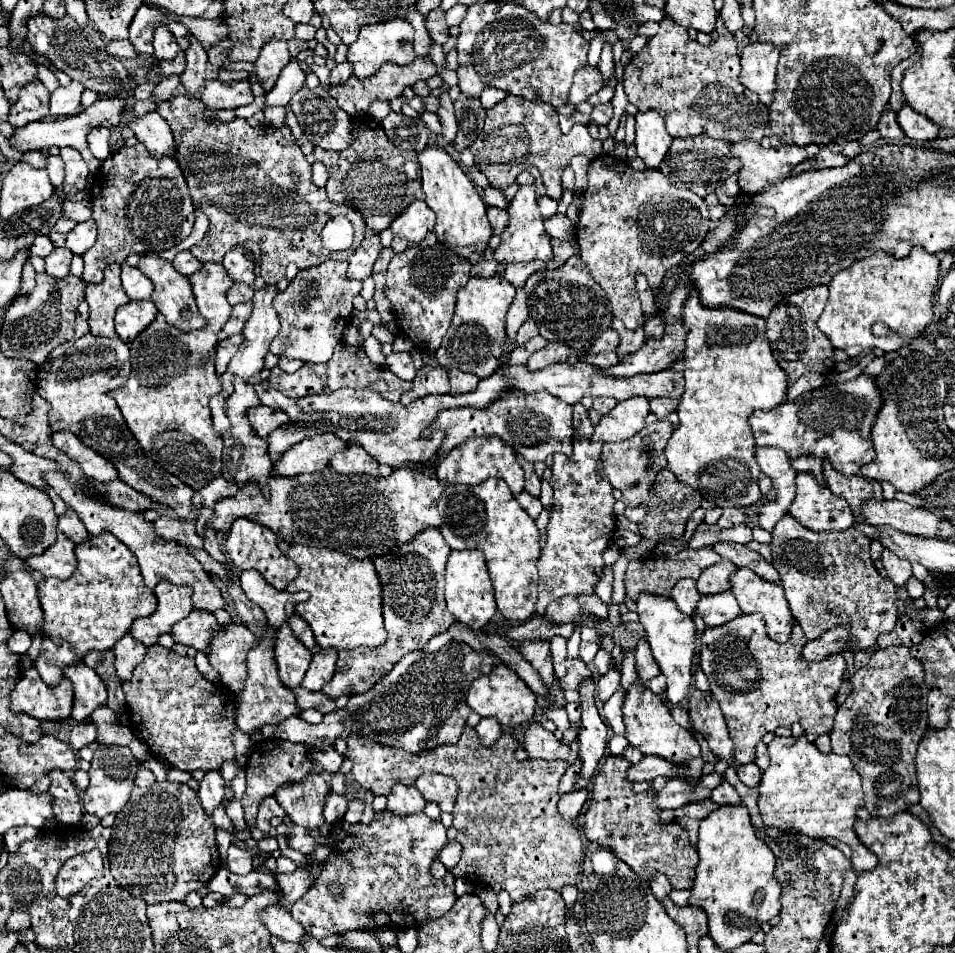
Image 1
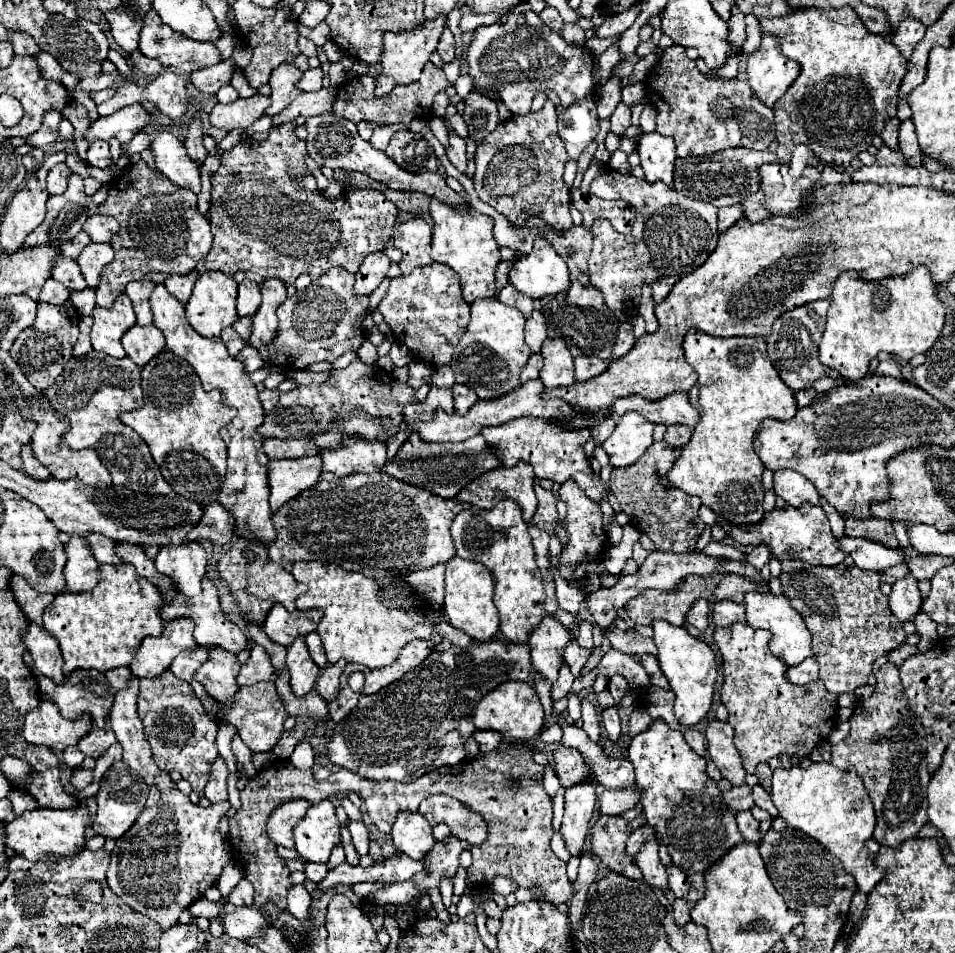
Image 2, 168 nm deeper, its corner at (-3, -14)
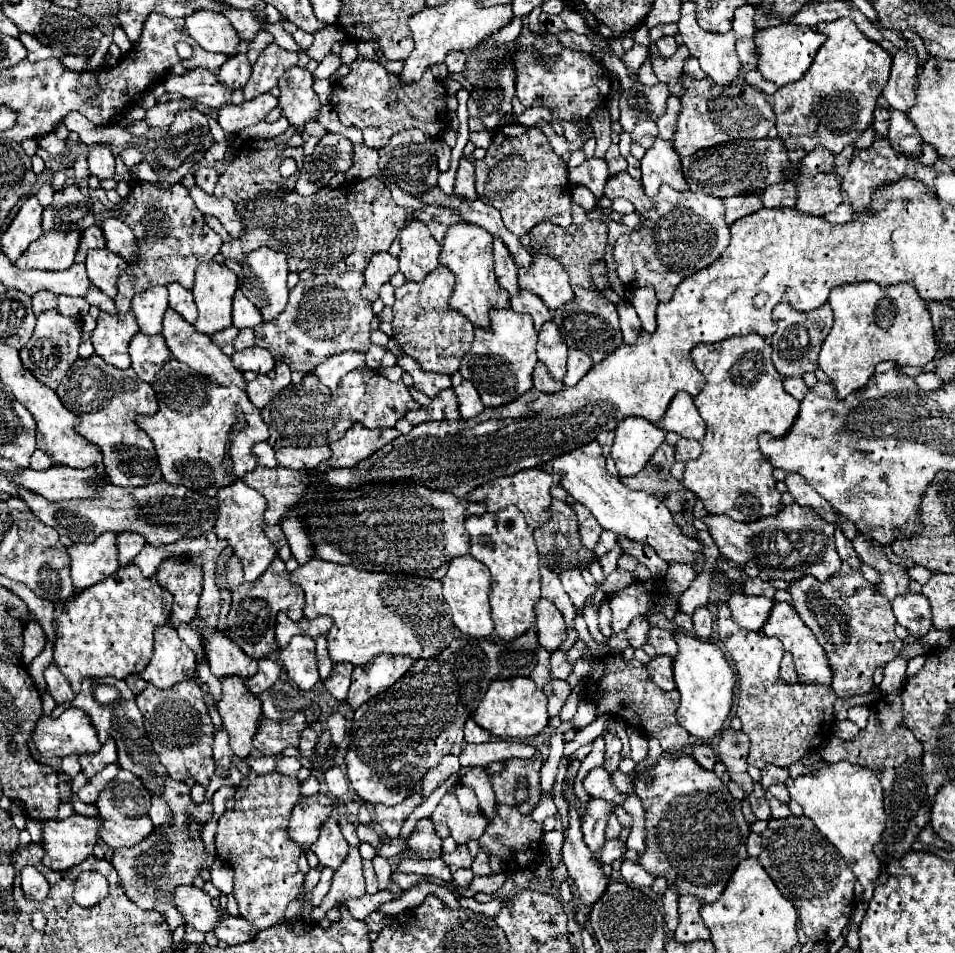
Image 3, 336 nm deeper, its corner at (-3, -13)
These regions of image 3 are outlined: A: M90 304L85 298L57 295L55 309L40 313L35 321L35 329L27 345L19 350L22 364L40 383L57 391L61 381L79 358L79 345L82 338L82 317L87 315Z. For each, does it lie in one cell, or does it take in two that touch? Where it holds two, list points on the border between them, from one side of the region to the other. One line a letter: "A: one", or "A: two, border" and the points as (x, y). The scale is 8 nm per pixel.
A: two, border (56, 308), (58, 312), (66, 316), (77, 315), (80, 318)

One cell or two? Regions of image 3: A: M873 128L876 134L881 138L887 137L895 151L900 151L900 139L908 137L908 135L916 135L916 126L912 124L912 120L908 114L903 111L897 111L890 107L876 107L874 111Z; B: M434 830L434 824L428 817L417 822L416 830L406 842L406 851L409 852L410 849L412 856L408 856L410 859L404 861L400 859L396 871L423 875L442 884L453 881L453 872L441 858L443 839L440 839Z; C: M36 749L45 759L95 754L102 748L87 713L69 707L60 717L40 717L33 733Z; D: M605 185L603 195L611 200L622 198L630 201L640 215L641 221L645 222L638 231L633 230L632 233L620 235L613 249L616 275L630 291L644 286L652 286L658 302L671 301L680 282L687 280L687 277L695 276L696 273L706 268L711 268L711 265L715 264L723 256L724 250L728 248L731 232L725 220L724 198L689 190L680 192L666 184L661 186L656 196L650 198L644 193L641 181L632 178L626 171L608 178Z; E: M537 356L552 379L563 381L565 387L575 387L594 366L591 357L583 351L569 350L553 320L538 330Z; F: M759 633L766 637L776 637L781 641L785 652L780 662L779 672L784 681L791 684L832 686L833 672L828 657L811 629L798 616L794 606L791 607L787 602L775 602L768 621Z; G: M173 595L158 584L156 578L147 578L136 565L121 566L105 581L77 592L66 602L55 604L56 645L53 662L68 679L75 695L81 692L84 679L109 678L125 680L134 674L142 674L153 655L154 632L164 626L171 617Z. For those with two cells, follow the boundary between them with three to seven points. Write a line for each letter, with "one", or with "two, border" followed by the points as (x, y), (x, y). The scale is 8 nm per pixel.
A: two, border (887, 109), (888, 123), (887, 136)
B: two, border (411, 856), (425, 859), (440, 857)
C: one
D: one
E: two, border (569, 350), (566, 356), (566, 370), (563, 380)
F: two, border (785, 652), (787, 651), (792, 657), (798, 682)
G: one

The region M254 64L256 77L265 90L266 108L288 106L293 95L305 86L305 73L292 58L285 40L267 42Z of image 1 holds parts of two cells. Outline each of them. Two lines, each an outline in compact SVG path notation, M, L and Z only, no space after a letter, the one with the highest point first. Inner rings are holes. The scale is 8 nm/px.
M271 40L261 49L257 61L254 62L254 72L260 82L260 86L265 90L265 94L273 89L273 85L277 83L278 76L280 76L283 68L289 64L291 58L292 56L285 40Z
M291 58L289 64L283 68L278 76L277 83L273 85L273 89L265 94L265 107L269 108L288 106L293 95L305 86L305 73L301 69L296 58Z

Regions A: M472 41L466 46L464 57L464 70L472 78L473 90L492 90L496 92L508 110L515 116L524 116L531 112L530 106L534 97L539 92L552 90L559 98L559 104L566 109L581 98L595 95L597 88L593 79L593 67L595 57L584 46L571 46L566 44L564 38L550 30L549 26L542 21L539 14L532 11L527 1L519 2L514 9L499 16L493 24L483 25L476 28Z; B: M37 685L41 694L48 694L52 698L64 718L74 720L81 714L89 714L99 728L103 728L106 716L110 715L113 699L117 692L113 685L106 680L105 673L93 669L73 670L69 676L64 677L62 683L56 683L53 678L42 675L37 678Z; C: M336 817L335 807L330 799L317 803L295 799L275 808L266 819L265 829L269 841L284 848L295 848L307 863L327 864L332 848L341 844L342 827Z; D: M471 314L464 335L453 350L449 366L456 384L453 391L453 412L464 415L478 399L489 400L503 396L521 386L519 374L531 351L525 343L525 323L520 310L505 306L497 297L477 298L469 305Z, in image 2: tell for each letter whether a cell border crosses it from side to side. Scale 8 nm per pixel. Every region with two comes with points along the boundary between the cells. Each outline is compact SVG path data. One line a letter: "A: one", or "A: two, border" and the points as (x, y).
A: one
B: one
C: two, border (311, 803), (292, 829), (292, 840), (295, 847)
D: two, border (456, 383), (468, 385), (479, 398)

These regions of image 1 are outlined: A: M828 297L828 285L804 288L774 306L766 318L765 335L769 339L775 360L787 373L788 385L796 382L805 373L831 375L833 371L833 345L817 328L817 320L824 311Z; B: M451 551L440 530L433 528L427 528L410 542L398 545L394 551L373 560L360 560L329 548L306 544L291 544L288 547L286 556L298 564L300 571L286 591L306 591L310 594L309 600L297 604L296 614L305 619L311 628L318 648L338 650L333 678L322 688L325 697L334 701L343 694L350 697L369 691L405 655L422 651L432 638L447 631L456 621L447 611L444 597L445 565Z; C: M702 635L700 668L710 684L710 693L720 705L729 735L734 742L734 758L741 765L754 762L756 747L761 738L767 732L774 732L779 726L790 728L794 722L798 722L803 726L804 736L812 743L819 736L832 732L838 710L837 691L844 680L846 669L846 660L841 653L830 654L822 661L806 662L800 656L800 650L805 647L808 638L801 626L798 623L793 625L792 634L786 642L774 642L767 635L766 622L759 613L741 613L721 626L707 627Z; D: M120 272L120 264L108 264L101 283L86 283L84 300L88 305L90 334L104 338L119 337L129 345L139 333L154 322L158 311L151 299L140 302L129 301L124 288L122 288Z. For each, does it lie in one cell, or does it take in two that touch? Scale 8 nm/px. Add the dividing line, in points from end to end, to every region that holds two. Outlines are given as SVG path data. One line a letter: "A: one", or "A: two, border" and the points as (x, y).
A: one
B: two, border (373, 560), (381, 585), (381, 611), (387, 637), (376, 647), (358, 645), (338, 650)
C: one
D: two, border (129, 301), (123, 304), (114, 314), (113, 324), (118, 336)

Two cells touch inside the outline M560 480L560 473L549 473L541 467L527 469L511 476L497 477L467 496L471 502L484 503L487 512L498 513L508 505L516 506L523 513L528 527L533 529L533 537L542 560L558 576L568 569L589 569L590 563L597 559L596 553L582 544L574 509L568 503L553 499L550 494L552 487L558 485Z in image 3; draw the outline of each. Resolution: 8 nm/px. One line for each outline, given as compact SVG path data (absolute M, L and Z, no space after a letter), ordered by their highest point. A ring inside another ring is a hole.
M543 468L527 469L519 471L511 476L497 477L496 480L474 489L468 494L471 502L484 503L487 512L498 513L508 505L514 505L523 513L525 521L531 529L543 527L551 520L552 495L550 490L560 483L560 473L549 473Z
M553 499L551 506L551 520L543 527L533 529L533 537L537 545L537 550L548 569L551 569L558 576L568 569L589 569L590 563L596 561L597 555L592 549L586 549L582 544L580 533L578 533L578 517L574 509L561 500Z

